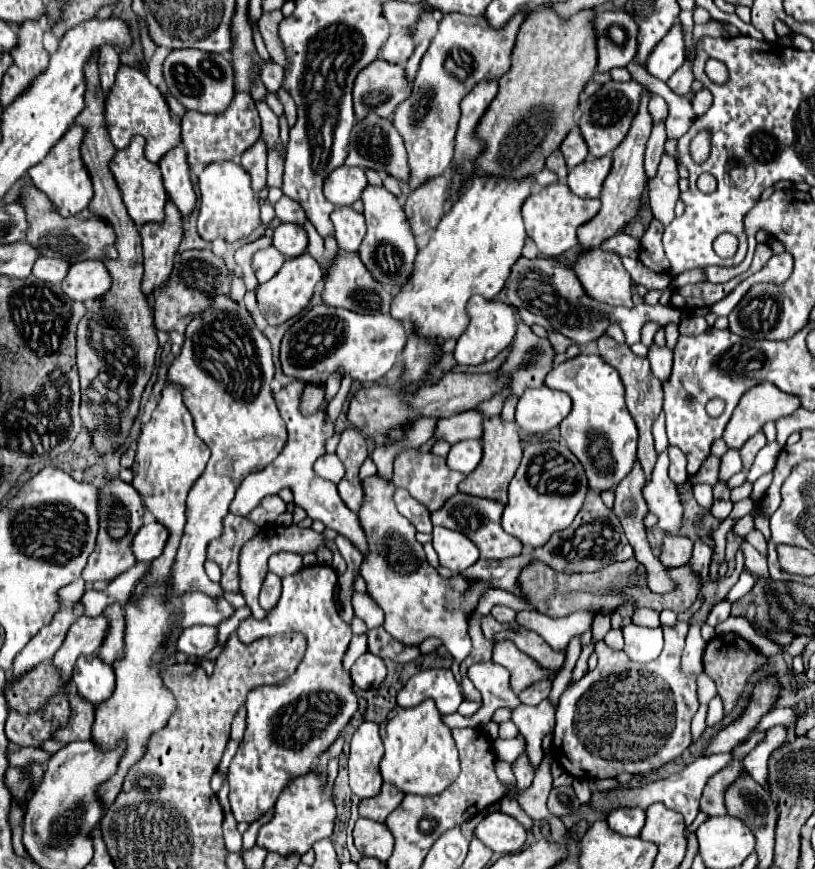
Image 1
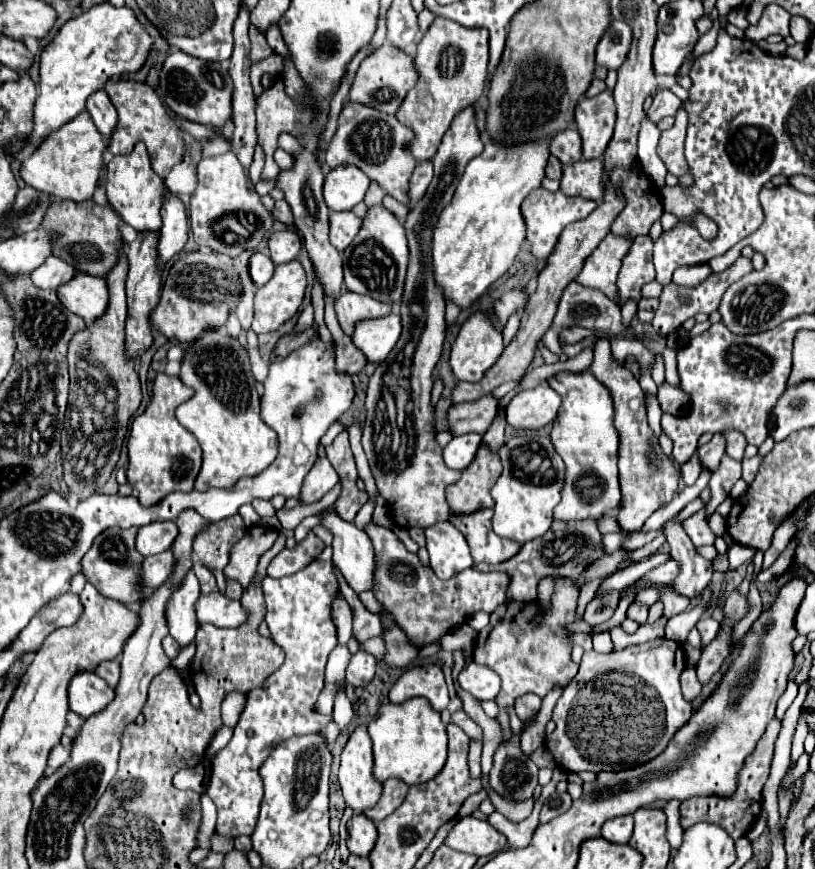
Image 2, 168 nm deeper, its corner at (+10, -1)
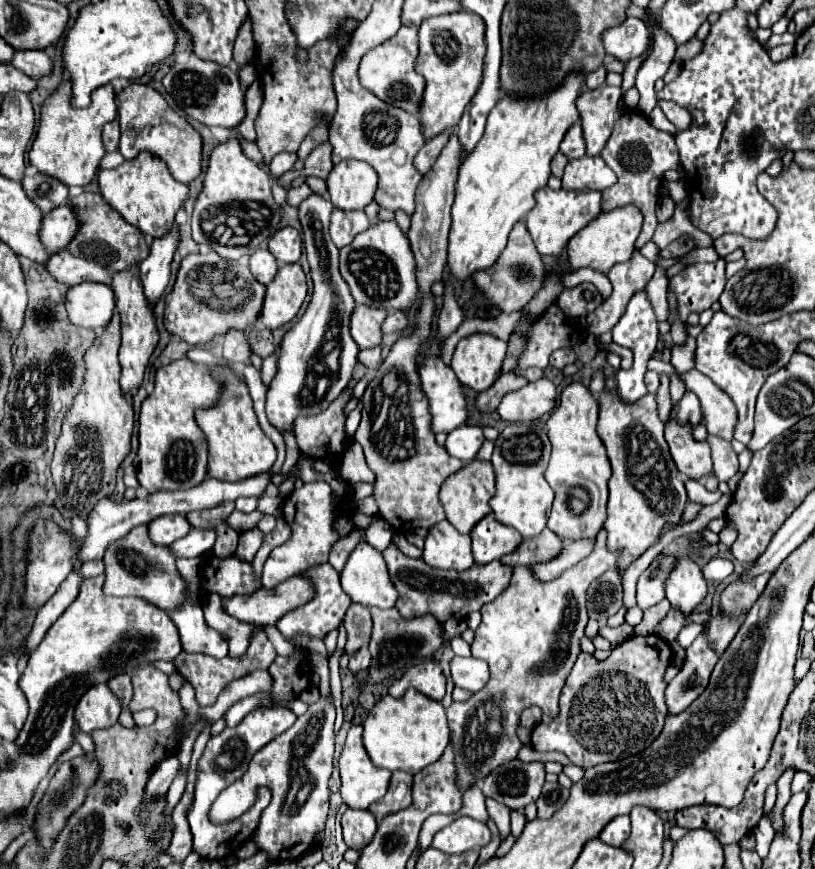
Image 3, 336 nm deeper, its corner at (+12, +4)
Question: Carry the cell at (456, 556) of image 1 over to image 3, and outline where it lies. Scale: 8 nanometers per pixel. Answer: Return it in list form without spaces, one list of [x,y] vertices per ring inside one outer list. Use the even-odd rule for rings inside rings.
[[[442,520],[428,530],[422,560],[432,568],[462,572],[474,564],[470,536],[460,534],[448,520]]]

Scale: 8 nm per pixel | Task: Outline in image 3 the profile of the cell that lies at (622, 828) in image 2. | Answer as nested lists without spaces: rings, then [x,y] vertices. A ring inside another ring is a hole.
[[[618,816],[600,832],[600,840],[610,846],[622,846],[630,836],[630,816]]]

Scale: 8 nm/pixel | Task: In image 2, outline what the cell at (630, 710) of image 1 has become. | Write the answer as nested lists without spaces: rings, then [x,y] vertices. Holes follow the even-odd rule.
[[[664,637],[642,645],[630,645],[608,655],[600,655],[596,651],[584,653],[578,675],[564,687],[554,707],[552,721],[556,723],[556,729],[544,739],[544,745],[554,755],[556,765],[572,773],[600,773],[630,769],[658,757],[658,753],[662,753],[674,737],[676,729],[680,729],[692,713],[692,703],[688,703],[680,691],[680,673],[684,667],[686,655],[682,645]]]

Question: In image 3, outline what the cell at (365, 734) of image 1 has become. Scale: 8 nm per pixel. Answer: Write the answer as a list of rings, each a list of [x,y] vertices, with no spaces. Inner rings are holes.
[[[352,726],[339,758],[342,800],[350,808],[368,808],[388,790],[390,772],[376,768],[362,744],[362,726]]]

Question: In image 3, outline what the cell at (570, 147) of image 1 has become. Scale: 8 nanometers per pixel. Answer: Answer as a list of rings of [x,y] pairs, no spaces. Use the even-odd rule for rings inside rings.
[[[572,124],[570,130],[566,132],[562,144],[560,144],[560,152],[566,156],[566,158],[582,158],[584,152],[584,138],[582,138],[582,128],[580,124]]]

